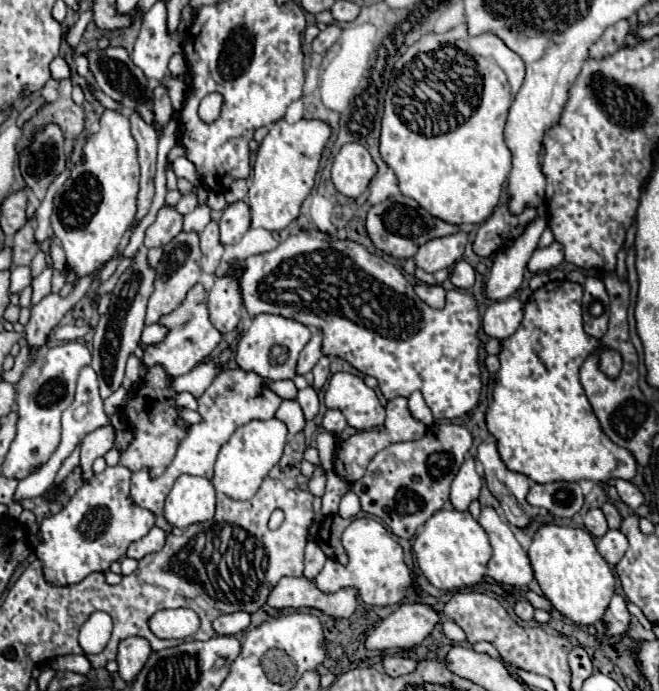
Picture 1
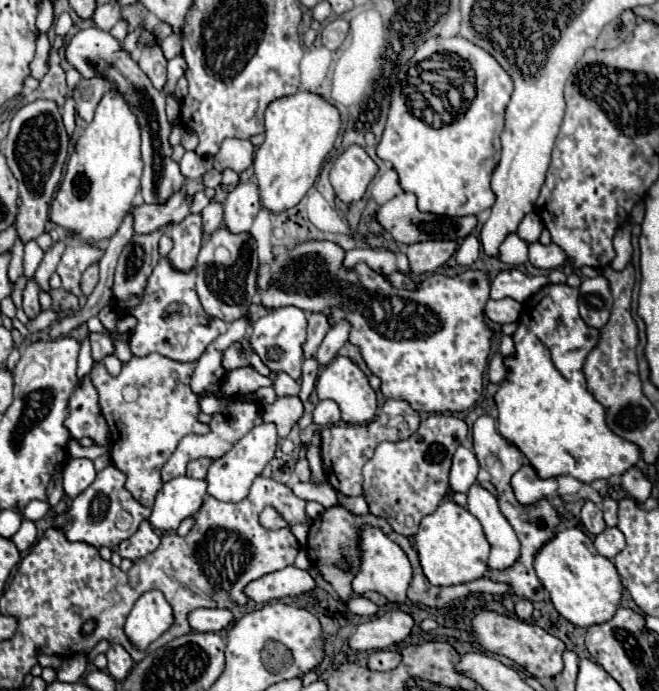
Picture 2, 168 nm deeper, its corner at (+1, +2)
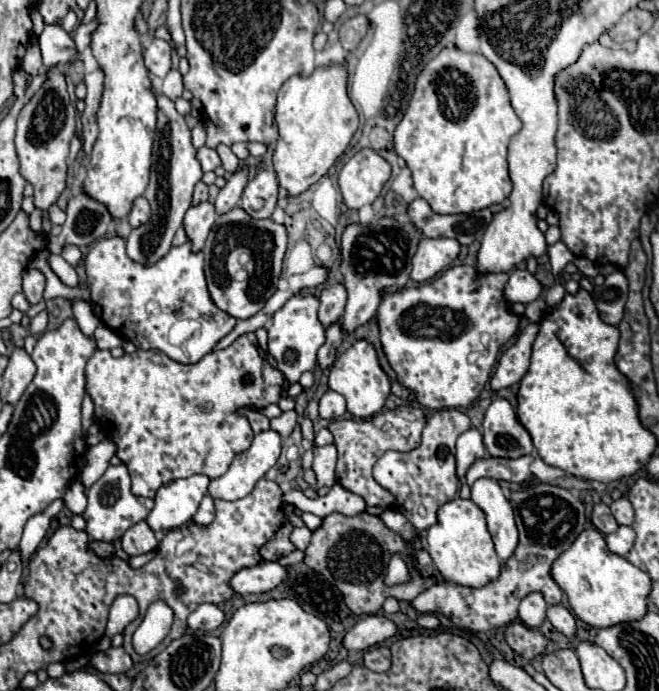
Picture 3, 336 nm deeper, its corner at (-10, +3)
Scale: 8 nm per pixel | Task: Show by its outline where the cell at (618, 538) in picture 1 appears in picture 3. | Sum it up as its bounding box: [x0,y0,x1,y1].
[605,527,635,557]

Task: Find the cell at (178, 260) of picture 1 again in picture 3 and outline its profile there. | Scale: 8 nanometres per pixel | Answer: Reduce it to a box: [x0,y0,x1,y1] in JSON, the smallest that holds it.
[183,201,217,253]

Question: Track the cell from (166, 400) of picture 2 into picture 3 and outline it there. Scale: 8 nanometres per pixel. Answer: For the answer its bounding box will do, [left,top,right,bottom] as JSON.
[85,333,283,499]

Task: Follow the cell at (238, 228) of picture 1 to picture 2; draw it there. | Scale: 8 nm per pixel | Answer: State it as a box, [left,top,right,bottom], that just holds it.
[224,182,262,232]

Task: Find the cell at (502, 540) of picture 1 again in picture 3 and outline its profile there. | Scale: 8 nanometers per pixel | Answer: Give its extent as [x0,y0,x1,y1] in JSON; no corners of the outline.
[471,479,519,561]

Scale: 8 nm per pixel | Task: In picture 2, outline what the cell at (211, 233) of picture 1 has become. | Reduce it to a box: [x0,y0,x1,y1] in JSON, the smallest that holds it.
[202,200,224,232]

